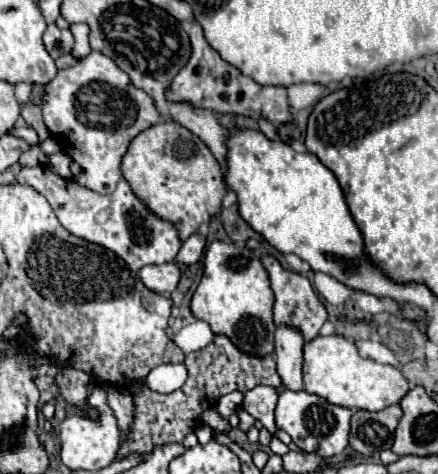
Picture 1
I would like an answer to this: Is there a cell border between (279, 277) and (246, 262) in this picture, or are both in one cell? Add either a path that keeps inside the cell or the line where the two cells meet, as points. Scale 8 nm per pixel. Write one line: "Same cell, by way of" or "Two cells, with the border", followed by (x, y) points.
Two cells, with the border (261, 258), (264, 268), (268, 271), (270, 284), (275, 296), (273, 319), (274, 324), (277, 325)

